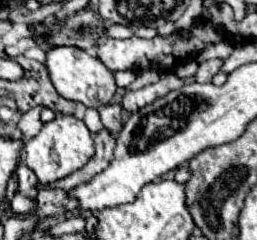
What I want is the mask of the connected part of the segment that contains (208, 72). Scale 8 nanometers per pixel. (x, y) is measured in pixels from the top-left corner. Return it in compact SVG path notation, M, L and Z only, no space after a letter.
M209 59L209 61L201 61L199 69L197 69L197 81L199 83L211 83L213 75L221 71L223 59Z

